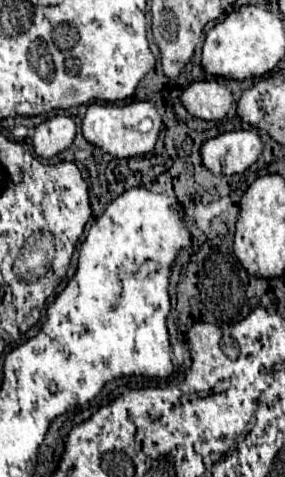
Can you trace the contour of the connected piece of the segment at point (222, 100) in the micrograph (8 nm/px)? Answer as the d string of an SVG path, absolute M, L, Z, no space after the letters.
M193 82L183 94L181 102L189 114L203 120L223 120L233 106L233 94L227 86L211 82Z

